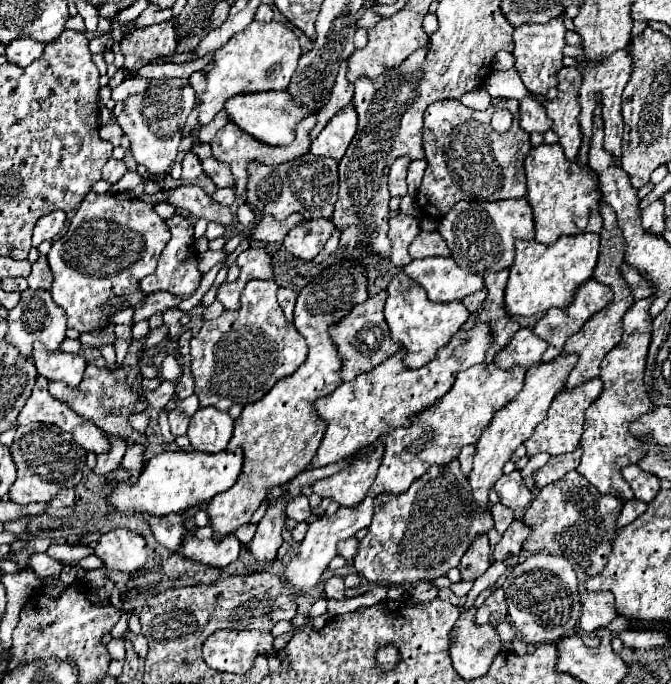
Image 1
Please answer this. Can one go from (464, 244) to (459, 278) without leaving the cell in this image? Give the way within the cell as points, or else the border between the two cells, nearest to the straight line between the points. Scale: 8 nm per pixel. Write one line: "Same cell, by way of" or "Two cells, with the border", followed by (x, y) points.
Two cells, with the border (450, 257), (453, 257), (463, 270), (483, 277)

